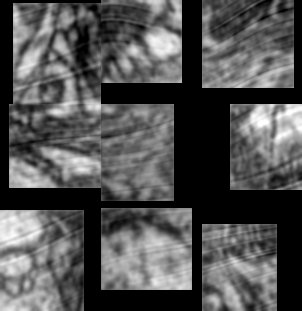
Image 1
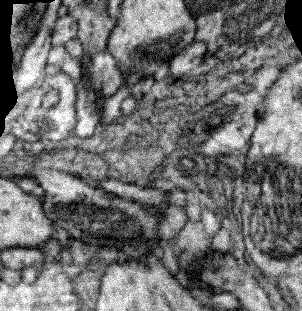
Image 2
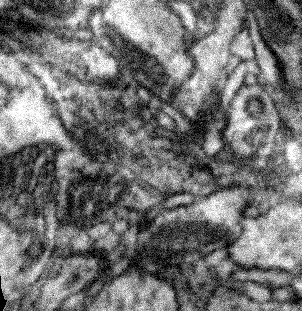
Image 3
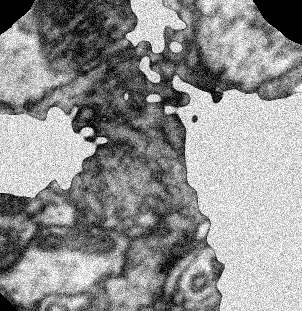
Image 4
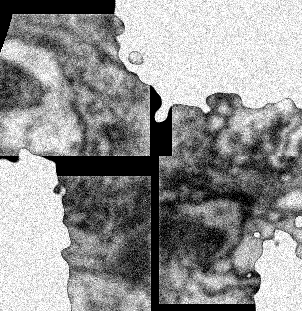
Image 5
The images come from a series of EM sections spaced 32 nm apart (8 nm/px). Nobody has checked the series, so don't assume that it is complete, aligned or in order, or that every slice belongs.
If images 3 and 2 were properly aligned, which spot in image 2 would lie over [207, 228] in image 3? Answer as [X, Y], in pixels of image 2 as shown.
[76, 210]

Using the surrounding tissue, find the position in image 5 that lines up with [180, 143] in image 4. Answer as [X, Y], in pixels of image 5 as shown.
[172, 193]

